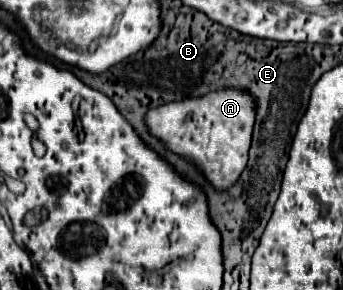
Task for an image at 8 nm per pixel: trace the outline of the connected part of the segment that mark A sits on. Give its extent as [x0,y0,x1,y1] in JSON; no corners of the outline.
[146,88,254,190]

